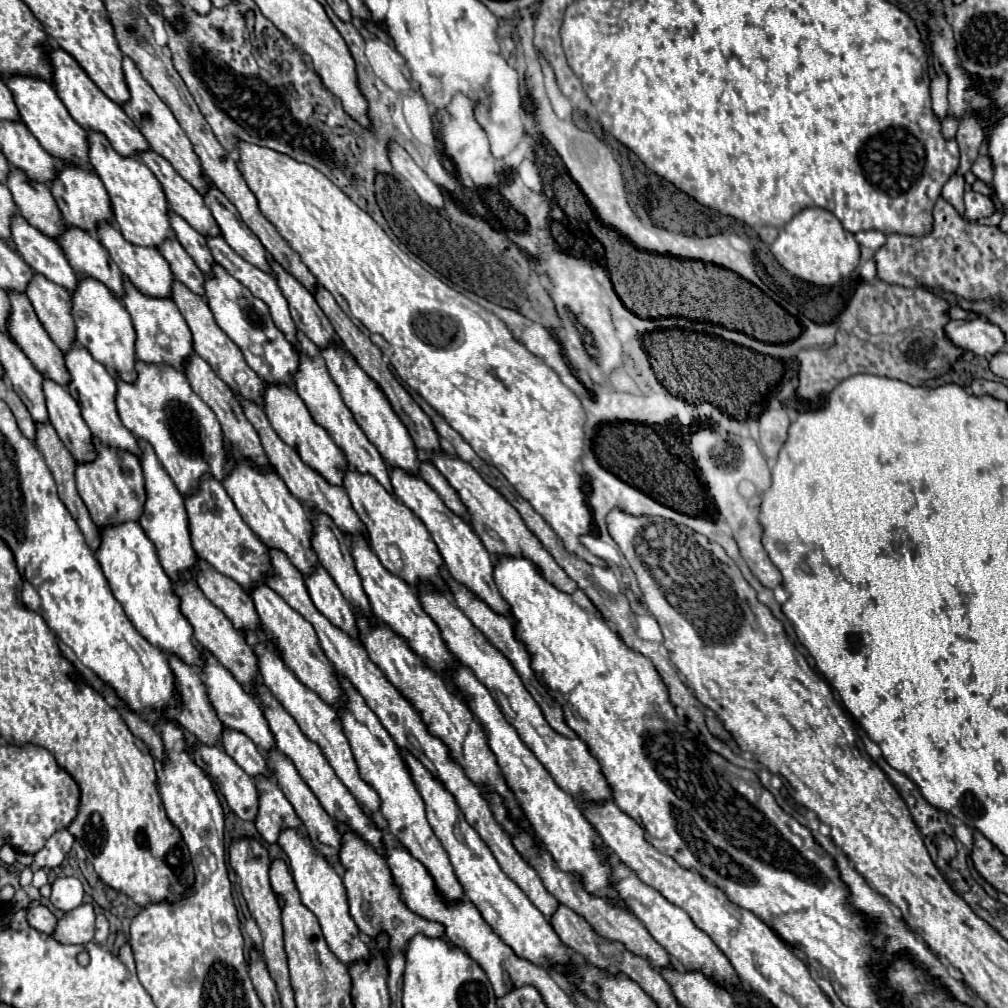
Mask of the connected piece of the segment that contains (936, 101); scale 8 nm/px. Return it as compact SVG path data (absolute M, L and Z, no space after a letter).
M938 72L932 78L930 84L930 94L932 94L932 108L940 120L944 120L948 112L948 76L944 72Z

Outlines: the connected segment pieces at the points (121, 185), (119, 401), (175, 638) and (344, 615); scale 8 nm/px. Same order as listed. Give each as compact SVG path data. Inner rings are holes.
M90 132L88 140L90 140L90 162L94 166L94 172L100 176L100 180L108 190L114 210L114 222L122 232L122 236L130 244L150 248L158 248L164 240L174 238L172 226L168 226L168 200L152 170L136 158L122 158L118 152L114 152L110 142L98 132Z
M138 360L136 370L138 370L138 378L134 384L122 382L120 376L116 376L116 380L118 380L116 406L118 406L118 414L124 422L124 426L136 438L140 438L152 446L156 458L160 460L164 470L170 474L170 478L174 480L174 484L182 496L194 494L206 474L210 474L214 480L222 482L224 480L224 436L222 436L220 422L218 422L216 414L212 412L212 408L200 396L196 396L192 392L186 376L182 372L176 372L172 366L168 366L168 364L148 366Z
M124 522L120 526L100 530L102 542L96 558L112 586L116 600L124 606L128 620L156 648L180 658L192 668L200 668L200 648L194 646L192 624L180 612L180 598L172 590L172 580L166 576L156 548L144 534L140 524Z
M318 566L314 574L306 576L306 588L320 614L324 614L336 628L346 632L350 638L360 640L354 610L348 606L346 598L340 594L336 582L322 566Z

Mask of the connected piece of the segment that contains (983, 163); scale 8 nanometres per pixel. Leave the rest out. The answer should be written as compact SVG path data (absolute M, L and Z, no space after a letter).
M982 154L982 156L980 156L976 162L974 162L972 172L976 174L976 178L984 180L986 184L992 184L992 166L990 166L988 156L984 156L984 154Z

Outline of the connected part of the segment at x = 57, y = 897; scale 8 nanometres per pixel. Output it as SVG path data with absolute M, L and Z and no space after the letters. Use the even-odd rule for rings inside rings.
M58 878L52 884L50 902L64 912L78 908L84 902L84 888L78 878Z

